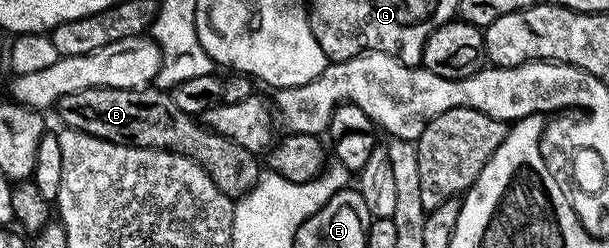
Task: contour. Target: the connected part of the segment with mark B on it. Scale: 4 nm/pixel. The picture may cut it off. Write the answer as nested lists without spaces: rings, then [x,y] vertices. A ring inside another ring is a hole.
[[[157,86],[145,88],[89,88],[76,94],[64,94],[56,105],[58,120],[67,129],[83,132],[96,138],[104,138],[108,142],[127,144],[133,148],[155,148],[165,152],[175,152],[196,161],[216,182],[216,186],[224,195],[237,198],[248,194],[252,186],[256,186],[260,175],[260,160],[257,155],[249,152],[244,146],[234,142],[230,137],[224,137],[202,124],[201,119],[184,114],[176,102],[172,102],[169,91]]]

